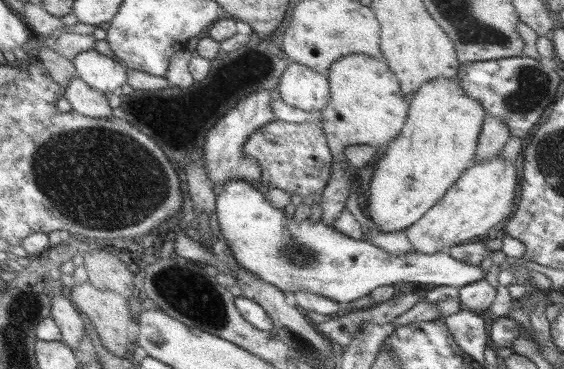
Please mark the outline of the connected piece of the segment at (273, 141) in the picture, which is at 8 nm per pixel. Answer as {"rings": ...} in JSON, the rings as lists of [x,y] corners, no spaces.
{"rings":[[[274,120],[268,122],[268,124],[258,128],[256,132],[252,133],[248,140],[244,142],[242,151],[256,159],[258,167],[260,167],[261,183],[267,185],[269,188],[281,189],[292,195],[300,195],[302,199],[305,197],[314,196],[315,193],[322,195],[322,190],[326,188],[328,184],[328,178],[330,178],[330,168],[332,168],[332,155],[328,147],[327,139],[324,135],[321,124],[316,122],[300,122],[300,123],[288,123],[285,121]]]}

